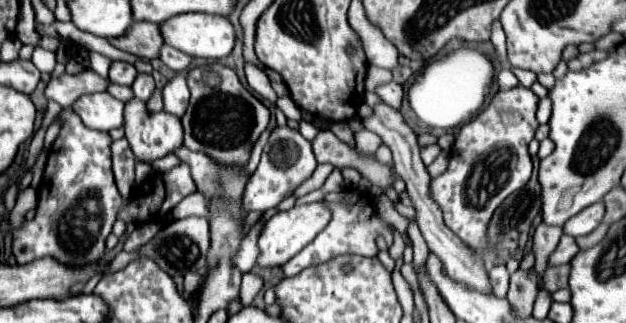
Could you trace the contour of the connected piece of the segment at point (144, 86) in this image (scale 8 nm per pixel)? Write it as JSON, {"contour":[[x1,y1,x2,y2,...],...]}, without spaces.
{"contour":[[138,73,136,81,134,81,134,85,132,85,132,91,134,91,136,99,140,99,140,101,144,101,144,103,146,103,146,101,152,97,154,89,156,89,156,85,154,85,154,79,152,79,152,75]]}

